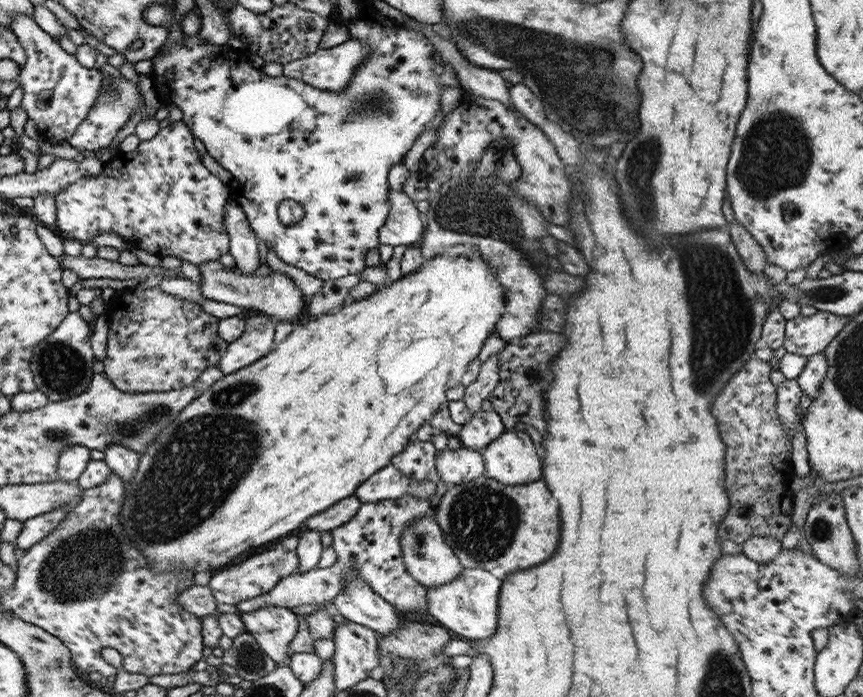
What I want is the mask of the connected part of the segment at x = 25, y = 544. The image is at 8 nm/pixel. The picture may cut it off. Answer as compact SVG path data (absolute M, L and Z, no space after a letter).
M61 506L51 512L45 512L39 516L24 520L21 530L16 538L17 550L21 552L31 548L41 538L45 538L51 532L59 521L71 510L72 506Z

